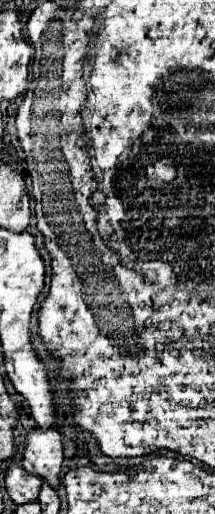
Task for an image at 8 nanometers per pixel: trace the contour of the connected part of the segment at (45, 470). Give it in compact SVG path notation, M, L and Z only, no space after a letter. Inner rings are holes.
M34 426L28 430L22 466L28 472L48 480L52 488L58 488L62 468L62 438L56 426L50 426L48 430Z

